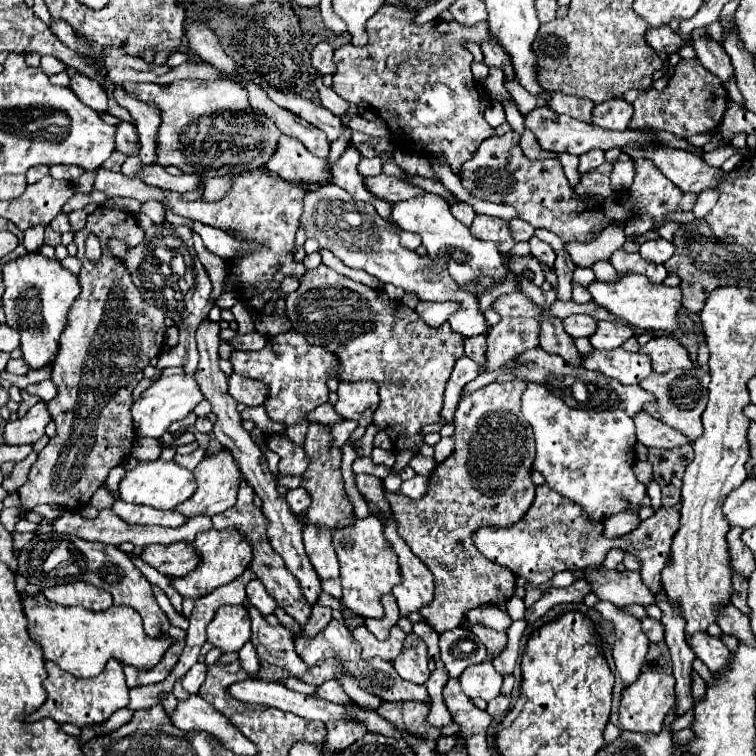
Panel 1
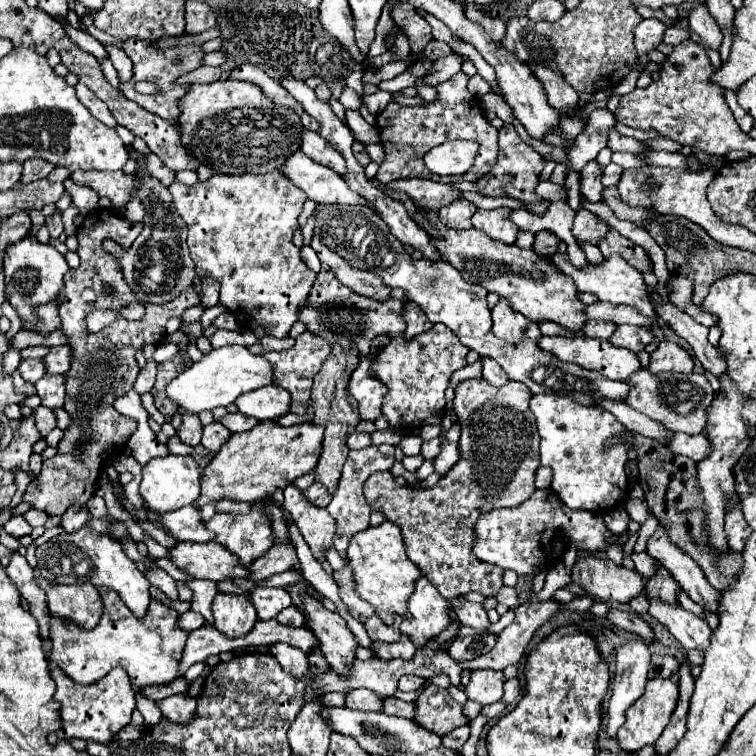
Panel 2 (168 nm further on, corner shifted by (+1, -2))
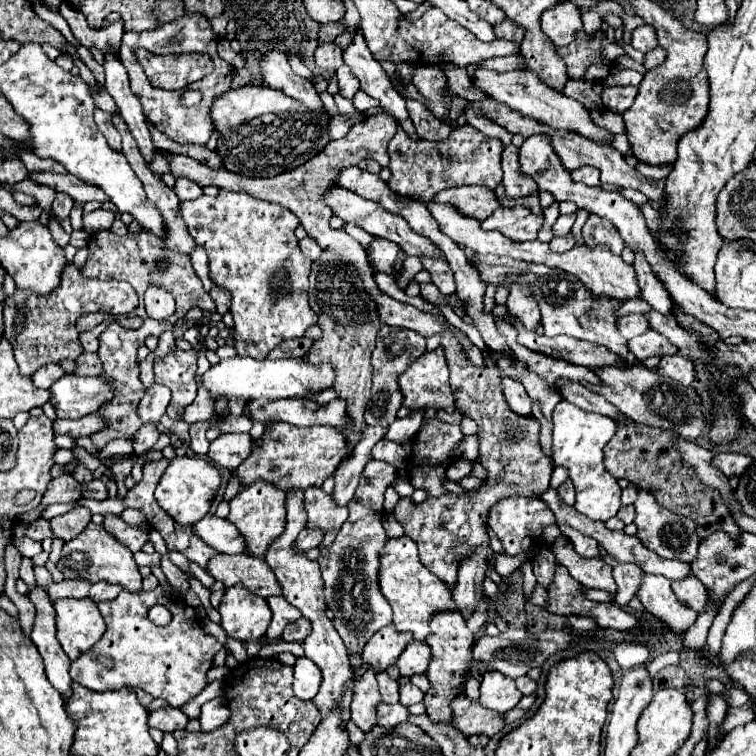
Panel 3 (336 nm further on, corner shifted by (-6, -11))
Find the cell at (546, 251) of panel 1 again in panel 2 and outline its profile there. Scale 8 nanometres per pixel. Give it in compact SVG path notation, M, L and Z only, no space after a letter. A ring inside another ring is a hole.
M537 232L535 234L533 250L541 258L551 258L557 252L557 246L559 246L559 238L555 234L551 234L551 232Z

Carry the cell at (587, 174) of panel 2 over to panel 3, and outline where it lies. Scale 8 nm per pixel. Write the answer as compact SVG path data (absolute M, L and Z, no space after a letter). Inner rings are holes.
M590 215L584 229L582 229L582 237L584 237L584 243L586 245L598 245L598 243L606 243L610 247L610 251L614 251L614 255L620 255L622 253L622 247L624 247L624 241L622 237L618 235L616 227L598 217L598 215Z

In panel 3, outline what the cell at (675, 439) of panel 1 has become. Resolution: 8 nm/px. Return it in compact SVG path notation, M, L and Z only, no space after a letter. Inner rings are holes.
M720 453L714 457L714 465L724 473L724 477L740 477L754 459L750 455L738 455L738 453Z

